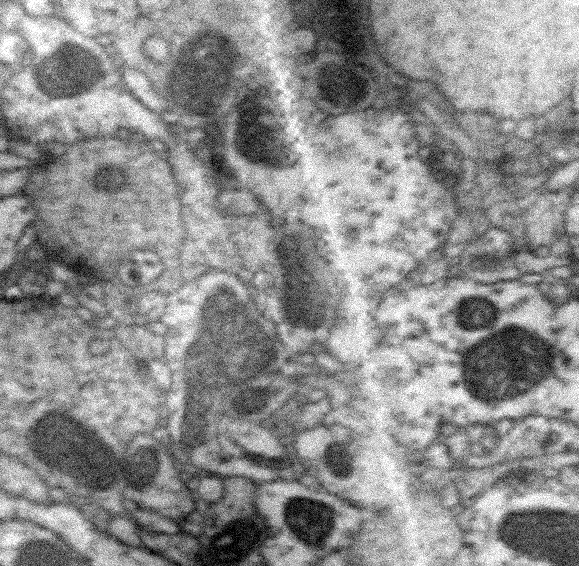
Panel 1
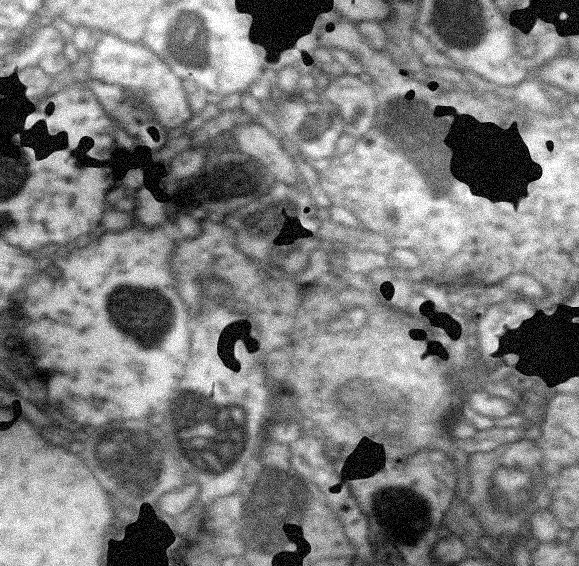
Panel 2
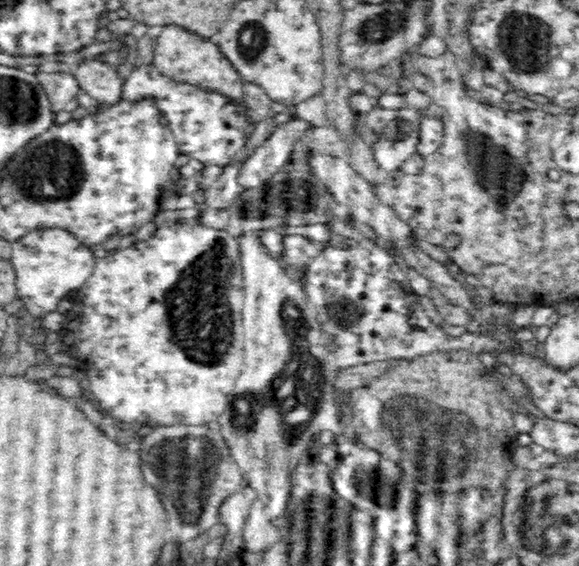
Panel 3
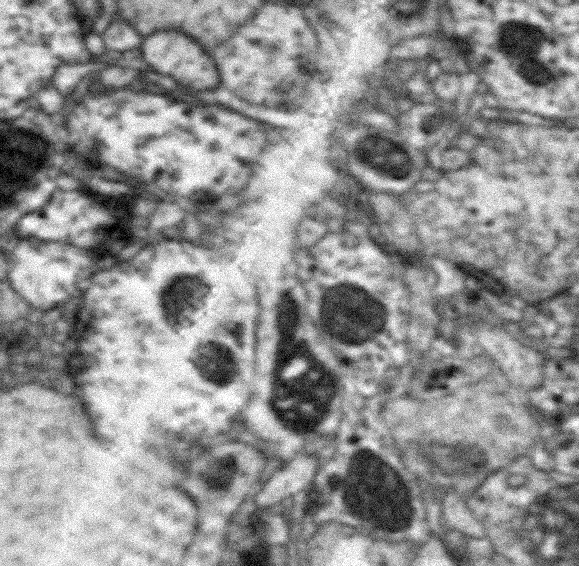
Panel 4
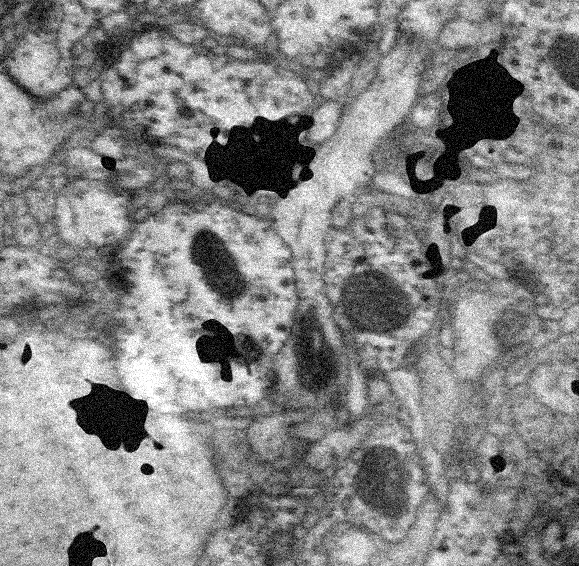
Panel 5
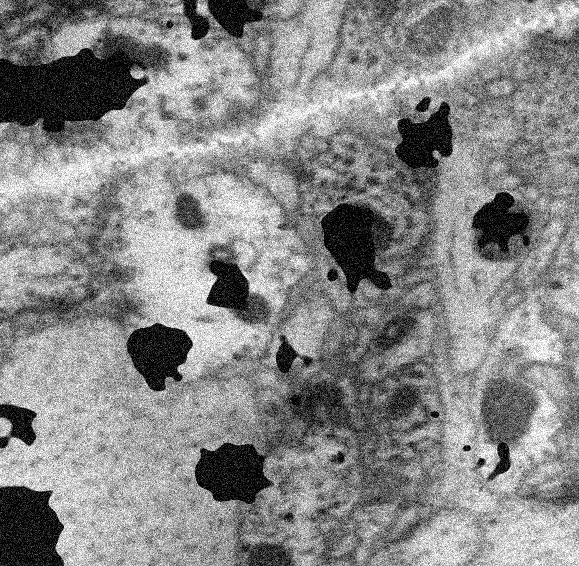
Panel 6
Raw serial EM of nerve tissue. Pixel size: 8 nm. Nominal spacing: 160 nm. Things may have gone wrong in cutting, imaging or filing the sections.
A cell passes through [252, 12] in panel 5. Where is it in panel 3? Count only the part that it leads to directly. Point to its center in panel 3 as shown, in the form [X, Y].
[181, 56]

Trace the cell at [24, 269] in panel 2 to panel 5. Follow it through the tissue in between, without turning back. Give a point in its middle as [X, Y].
[89, 214]

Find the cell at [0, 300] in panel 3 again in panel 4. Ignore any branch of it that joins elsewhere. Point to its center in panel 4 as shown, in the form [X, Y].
[10, 307]

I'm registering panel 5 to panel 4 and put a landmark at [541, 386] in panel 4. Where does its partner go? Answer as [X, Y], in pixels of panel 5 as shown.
[557, 392]

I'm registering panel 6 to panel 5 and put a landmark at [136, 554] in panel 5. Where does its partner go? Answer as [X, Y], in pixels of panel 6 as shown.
[179, 529]

